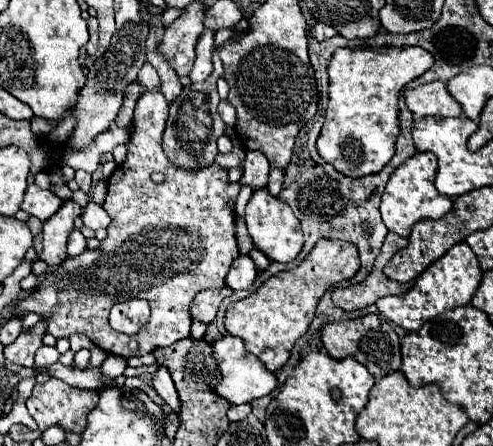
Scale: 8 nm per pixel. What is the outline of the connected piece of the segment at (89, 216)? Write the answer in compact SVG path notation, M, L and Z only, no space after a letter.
M93 201L87 203L87 207L83 209L81 219L83 219L85 227L89 227L89 229L93 229L93 231L97 231L97 229L101 229L101 227L107 229L109 223L111 223L111 219L109 219L109 215L105 213L105 209L103 209L101 205L93 203Z

